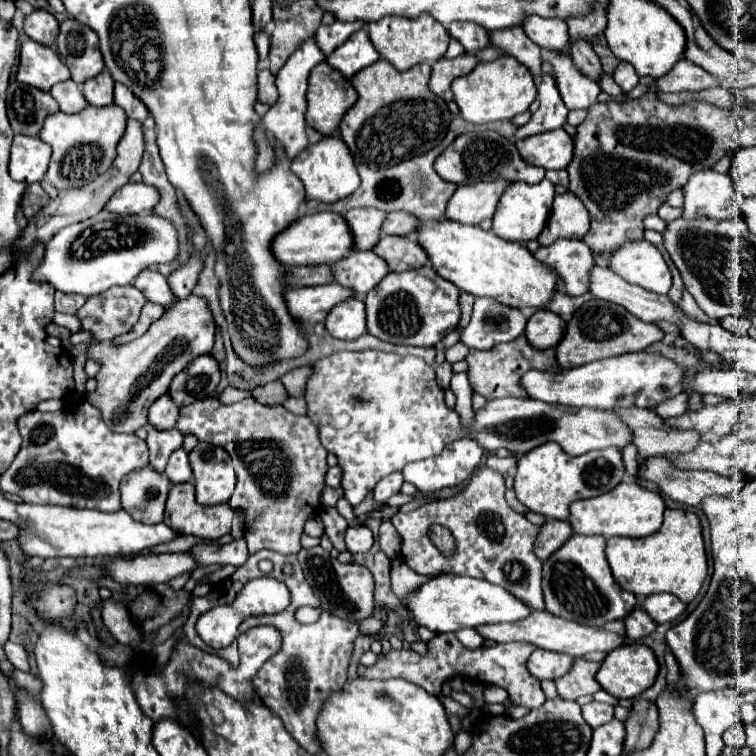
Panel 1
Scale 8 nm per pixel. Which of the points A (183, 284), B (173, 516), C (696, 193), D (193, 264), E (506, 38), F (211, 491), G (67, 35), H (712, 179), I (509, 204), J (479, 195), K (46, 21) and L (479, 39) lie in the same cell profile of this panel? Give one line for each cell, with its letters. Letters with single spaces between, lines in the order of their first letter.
A D
B
C H
E
F
G
I
J
K
L

